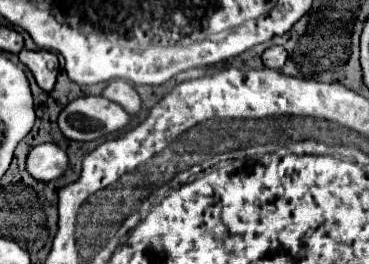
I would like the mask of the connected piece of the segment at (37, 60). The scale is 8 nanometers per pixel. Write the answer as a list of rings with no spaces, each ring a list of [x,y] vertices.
[[[22,49],[22,53],[18,55],[20,63],[24,63],[40,89],[44,91],[52,91],[54,83],[56,83],[56,73],[58,73],[58,57],[50,51],[28,51],[28,49]]]

